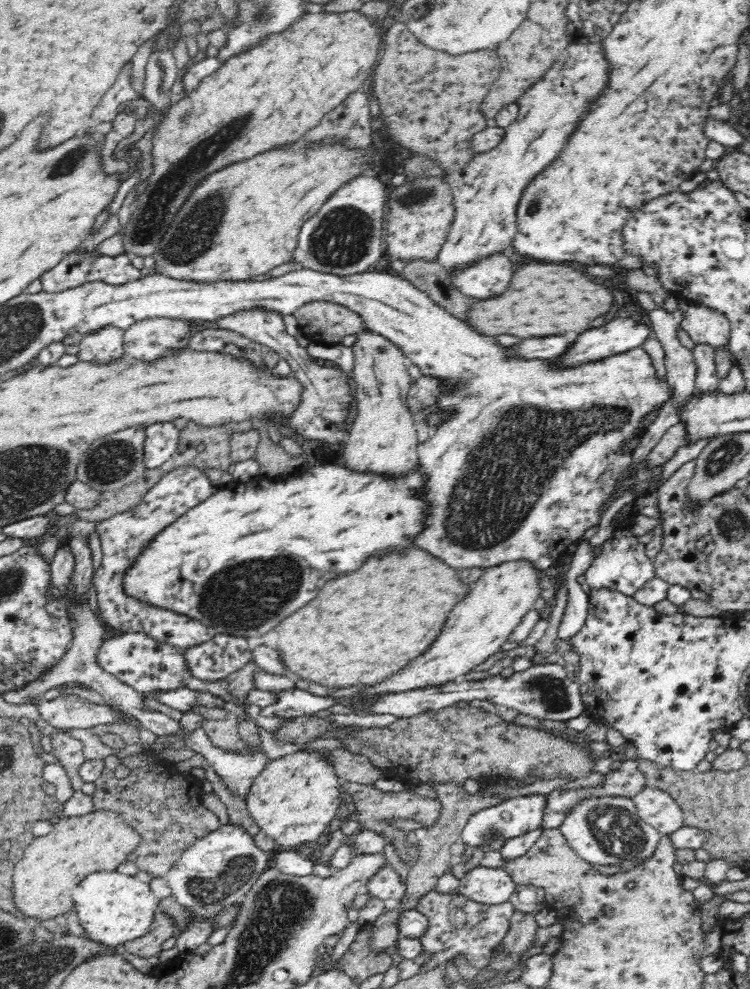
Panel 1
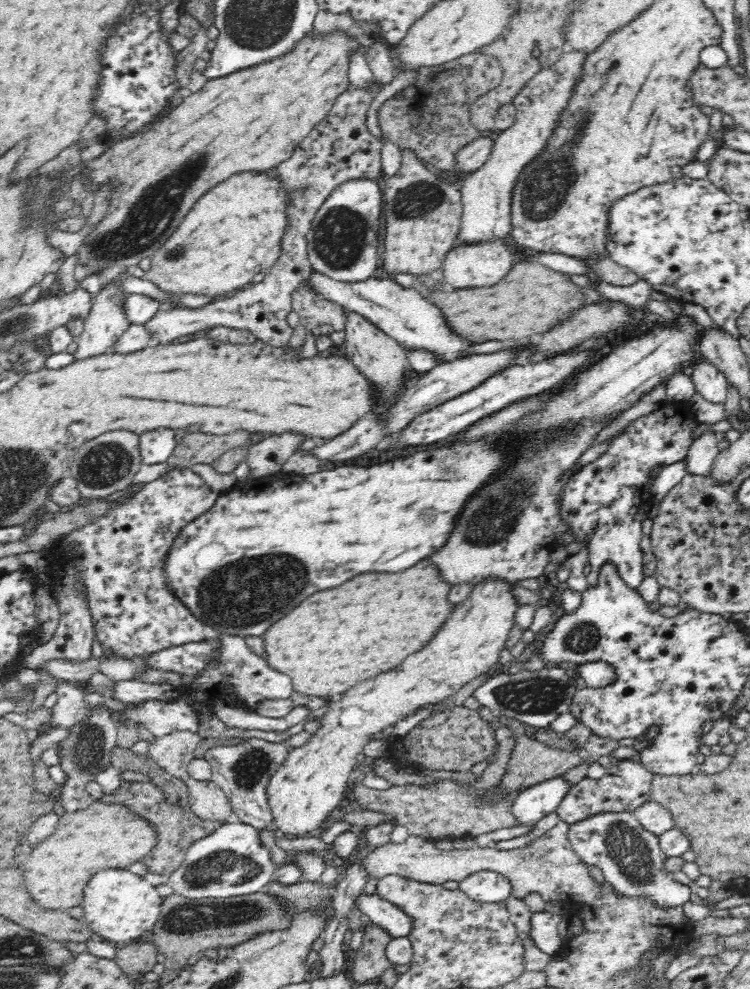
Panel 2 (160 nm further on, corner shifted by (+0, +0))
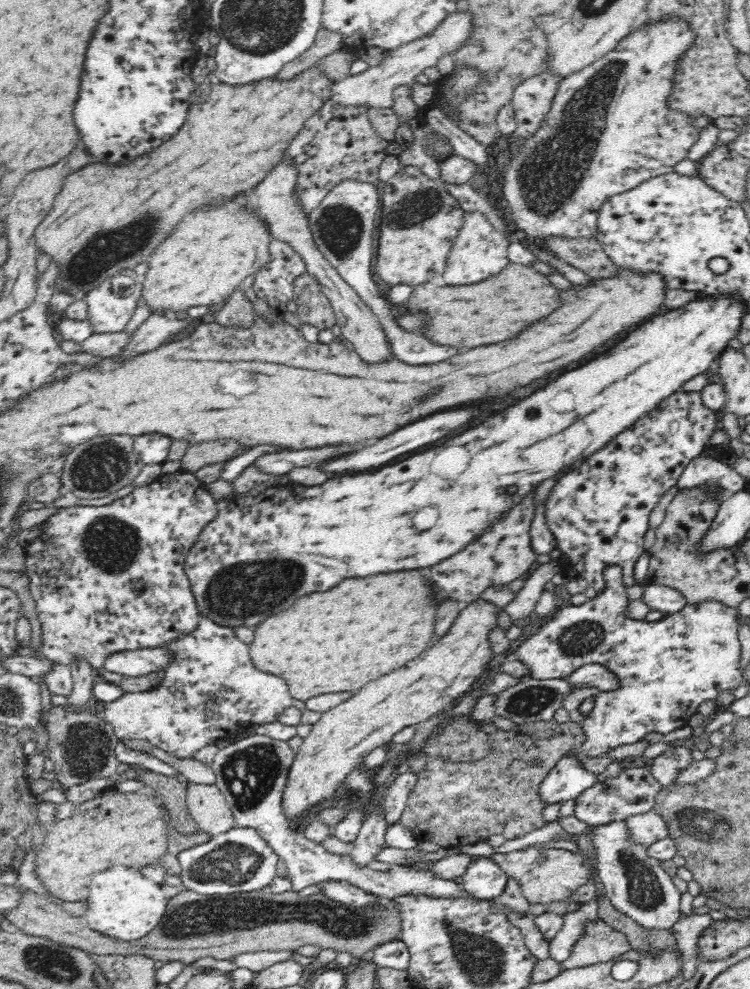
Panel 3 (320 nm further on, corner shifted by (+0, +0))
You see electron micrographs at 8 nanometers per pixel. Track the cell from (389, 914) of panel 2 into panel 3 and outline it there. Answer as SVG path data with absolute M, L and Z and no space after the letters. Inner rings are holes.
M324 881L319 884L318 893L341 902L342 904L350 904L354 906L372 906L378 904L383 899L374 894L368 894L362 889L348 884L344 881Z

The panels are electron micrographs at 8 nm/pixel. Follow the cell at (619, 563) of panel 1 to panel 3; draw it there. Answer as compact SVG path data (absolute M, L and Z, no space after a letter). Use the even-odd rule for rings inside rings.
M680 390L665 398L651 413L639 418L604 448L557 478L544 501L544 519L556 539L556 549L562 554L559 560L562 573L568 579L585 579L588 587L604 592L608 588L604 579L606 570L620 566L625 587L635 585L633 570L644 553L644 535L649 529L650 512L672 486L677 486L684 469L704 452L719 424L719 414L704 406L701 392Z

